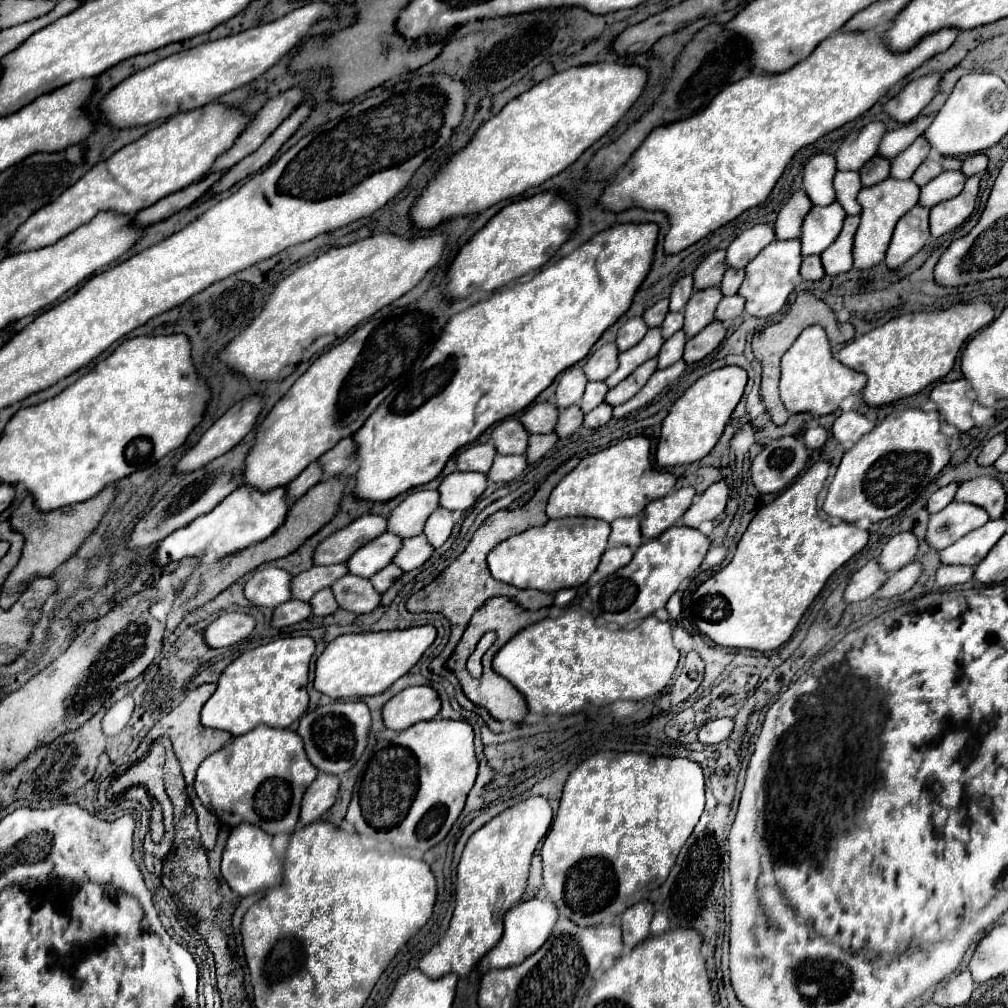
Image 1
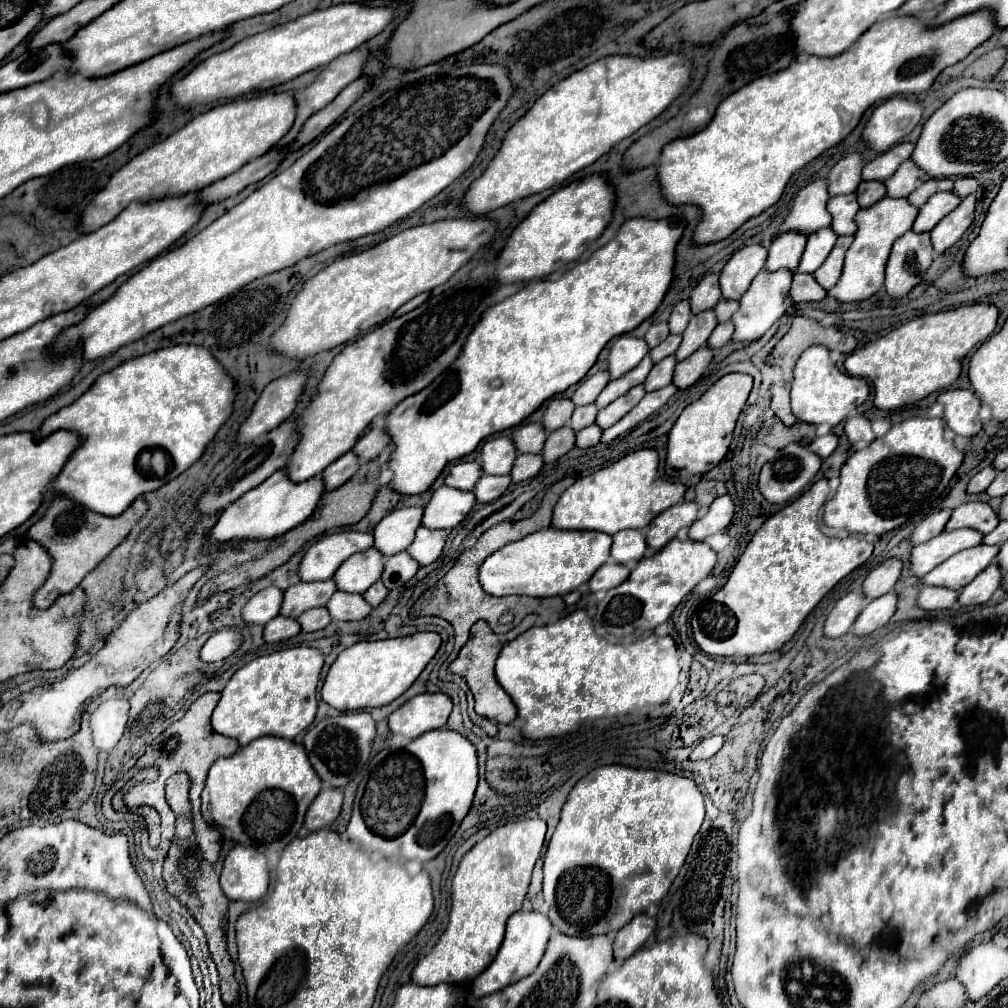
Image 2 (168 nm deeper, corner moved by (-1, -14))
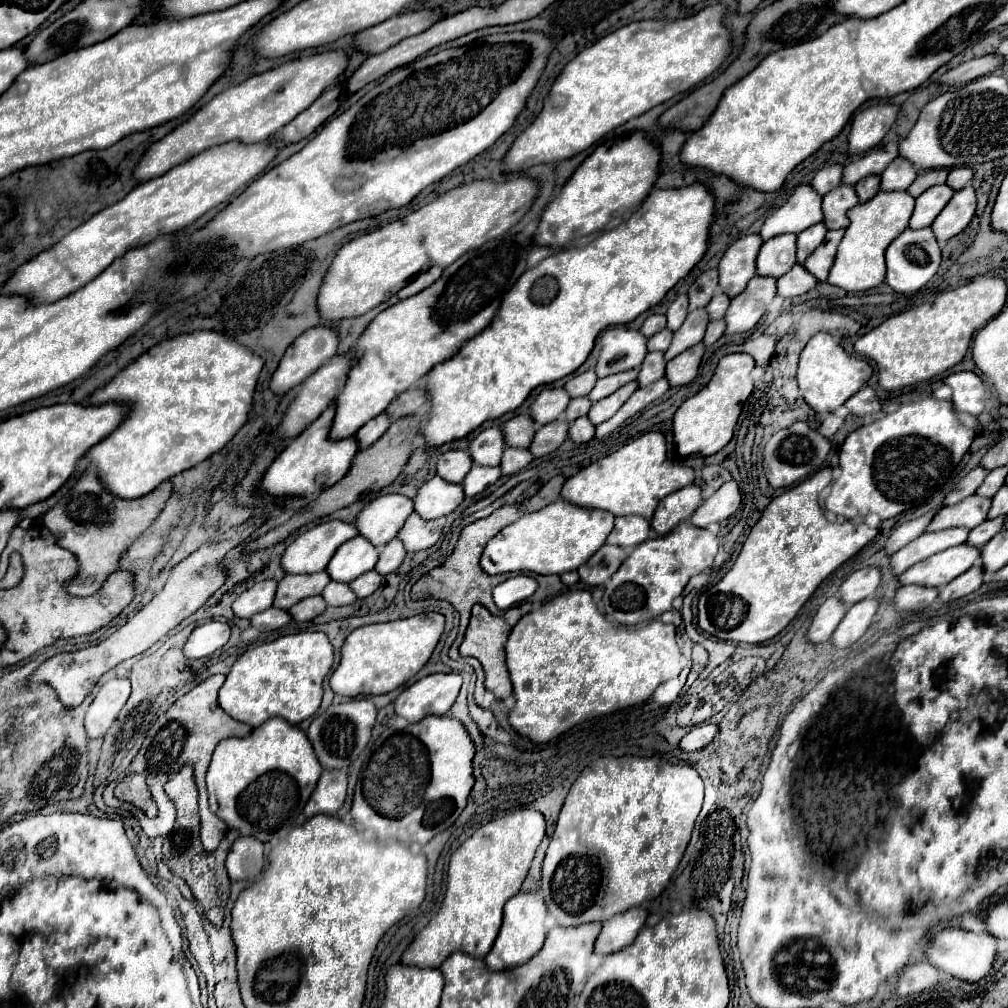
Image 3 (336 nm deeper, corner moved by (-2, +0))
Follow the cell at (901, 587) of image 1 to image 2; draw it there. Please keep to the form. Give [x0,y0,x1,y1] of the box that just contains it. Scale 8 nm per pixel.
[852,591,898,635]

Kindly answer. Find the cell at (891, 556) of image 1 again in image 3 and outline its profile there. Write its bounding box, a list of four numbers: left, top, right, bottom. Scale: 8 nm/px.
[837,567,881,607]

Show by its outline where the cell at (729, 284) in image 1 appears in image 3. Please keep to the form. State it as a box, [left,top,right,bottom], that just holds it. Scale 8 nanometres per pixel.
[705,293,729,321]

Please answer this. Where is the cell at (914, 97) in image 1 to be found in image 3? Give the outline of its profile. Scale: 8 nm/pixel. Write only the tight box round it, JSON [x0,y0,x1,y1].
[849,105,899,155]

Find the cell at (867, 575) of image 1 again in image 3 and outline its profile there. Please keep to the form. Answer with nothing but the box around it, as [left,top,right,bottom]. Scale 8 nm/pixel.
[805,597,845,643]

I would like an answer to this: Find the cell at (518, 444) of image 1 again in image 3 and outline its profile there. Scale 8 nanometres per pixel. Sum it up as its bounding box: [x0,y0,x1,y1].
[469,427,505,467]

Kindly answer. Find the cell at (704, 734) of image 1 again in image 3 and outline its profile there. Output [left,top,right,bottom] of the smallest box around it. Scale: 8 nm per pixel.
[679,725,717,751]

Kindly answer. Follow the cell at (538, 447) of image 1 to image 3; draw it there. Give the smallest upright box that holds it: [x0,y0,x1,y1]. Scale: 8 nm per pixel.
[501,447,533,475]

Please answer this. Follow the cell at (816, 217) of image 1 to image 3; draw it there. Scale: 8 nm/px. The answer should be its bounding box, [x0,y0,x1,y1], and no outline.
[797,223,827,263]

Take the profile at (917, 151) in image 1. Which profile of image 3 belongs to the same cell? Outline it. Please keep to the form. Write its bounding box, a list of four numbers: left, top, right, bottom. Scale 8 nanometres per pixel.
[881,157,917,191]

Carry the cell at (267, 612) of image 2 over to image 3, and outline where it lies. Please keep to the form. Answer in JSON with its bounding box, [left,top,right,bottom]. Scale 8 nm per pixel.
[233,581,277,617]

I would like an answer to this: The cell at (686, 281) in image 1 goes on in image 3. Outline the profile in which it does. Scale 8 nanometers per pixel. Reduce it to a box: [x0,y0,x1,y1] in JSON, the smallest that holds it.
[667,295,689,331]

